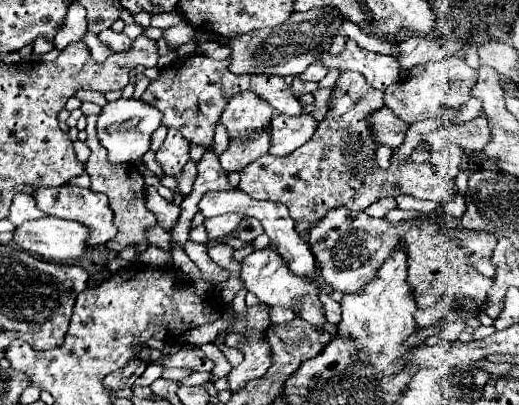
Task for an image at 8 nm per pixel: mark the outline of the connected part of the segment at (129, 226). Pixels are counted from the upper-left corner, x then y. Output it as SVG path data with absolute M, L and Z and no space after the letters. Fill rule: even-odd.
M98 114L88 116L88 126L86 126L88 140L86 140L86 144L92 152L90 152L90 158L86 162L86 172L90 174L90 182L92 182L90 190L104 192L110 200L110 208L114 210L114 226L118 228L118 234L112 240L108 240L106 246L116 254L132 246L136 250L136 260L138 260L138 256L144 252L144 248L148 248L146 230L158 226L158 220L146 208L146 184L144 184L142 174L138 172L138 166L136 164L108 164L108 156L106 156L100 140L98 140L98 136L96 136L96 120L98 120Z

